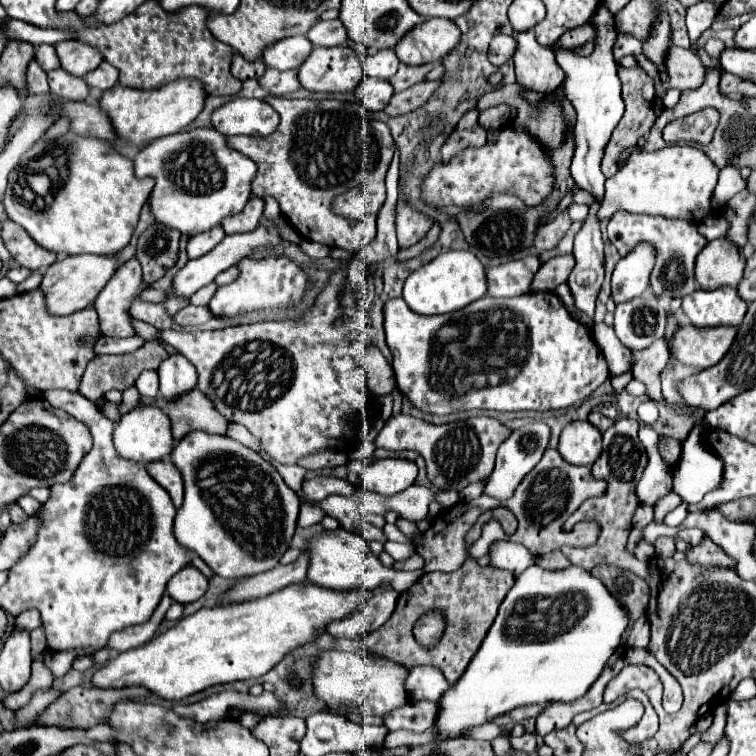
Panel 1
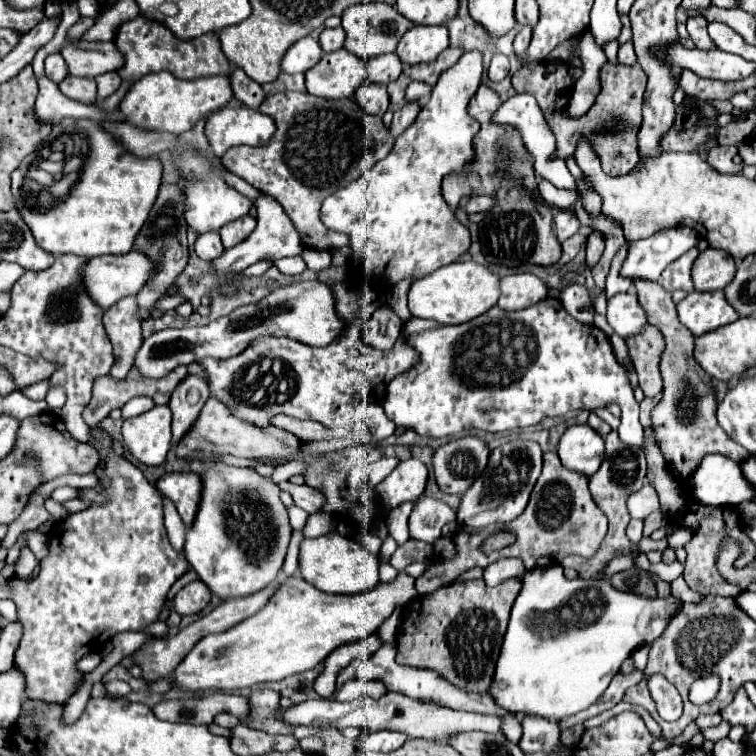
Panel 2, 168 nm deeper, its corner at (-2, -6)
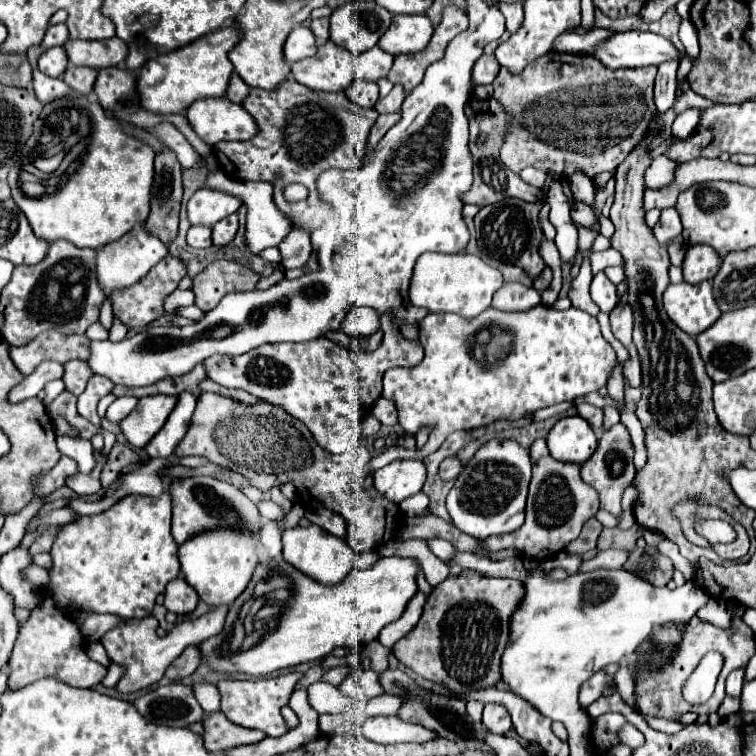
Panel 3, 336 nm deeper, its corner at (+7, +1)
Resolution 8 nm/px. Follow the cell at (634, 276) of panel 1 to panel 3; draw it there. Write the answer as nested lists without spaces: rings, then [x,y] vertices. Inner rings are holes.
[[[673,207],[663,209],[659,223],[653,227],[655,239],[657,239],[661,245],[669,245],[675,237],[681,235],[681,231],[683,231],[683,227],[681,227],[681,221],[679,221],[677,211],[675,211]]]

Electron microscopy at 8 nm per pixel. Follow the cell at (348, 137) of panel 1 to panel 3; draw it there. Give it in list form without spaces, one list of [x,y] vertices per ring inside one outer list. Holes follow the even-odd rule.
[[[285,79],[279,83],[275,89],[251,89],[249,97],[243,101],[245,111],[253,115],[257,121],[259,133],[253,137],[253,141],[221,141],[213,147],[215,159],[221,167],[221,171],[233,179],[239,181],[269,181],[275,189],[273,199],[277,209],[297,227],[307,229],[309,233],[323,227],[331,215],[329,207],[319,201],[317,195],[317,177],[327,171],[327,169],[355,169],[365,155],[365,145],[369,139],[369,131],[379,117],[375,109],[361,109],[355,103],[347,99],[347,105],[341,103],[339,93],[323,93],[323,91],[313,91],[309,87],[303,87],[301,83],[293,79]],[[289,183],[301,183],[309,189],[309,197],[303,203],[287,203],[283,199],[283,187]]]

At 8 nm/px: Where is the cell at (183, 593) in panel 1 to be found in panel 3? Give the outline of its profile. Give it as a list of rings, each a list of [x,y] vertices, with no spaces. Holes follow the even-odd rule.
[[[173,579],[165,587],[165,607],[177,615],[191,613],[197,605],[197,591],[185,579]]]

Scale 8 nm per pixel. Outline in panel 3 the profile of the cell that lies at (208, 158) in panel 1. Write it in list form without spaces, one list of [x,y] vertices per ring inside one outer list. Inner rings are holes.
[[[203,189],[189,199],[187,215],[193,225],[213,227],[217,221],[235,213],[239,205],[241,205],[241,199],[237,197],[231,197],[227,193],[213,191],[213,189]]]

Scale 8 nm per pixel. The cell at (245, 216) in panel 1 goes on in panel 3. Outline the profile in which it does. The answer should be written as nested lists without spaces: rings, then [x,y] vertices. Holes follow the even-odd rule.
[[[229,215],[213,225],[213,245],[227,245],[237,233],[237,215]]]

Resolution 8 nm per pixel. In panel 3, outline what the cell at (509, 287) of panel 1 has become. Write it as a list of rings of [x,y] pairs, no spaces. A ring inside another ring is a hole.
[[[503,283],[503,287],[493,295],[491,307],[499,311],[527,311],[541,303],[541,295],[537,289],[527,287],[523,283]]]

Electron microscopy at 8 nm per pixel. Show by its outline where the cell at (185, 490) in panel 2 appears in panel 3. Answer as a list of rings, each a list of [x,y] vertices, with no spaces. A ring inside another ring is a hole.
[[[185,477],[173,479],[169,485],[171,501],[173,501],[173,539],[181,545],[183,539],[191,535],[219,525],[237,525],[243,523],[245,527],[259,531],[259,511],[257,507],[241,493],[241,489],[233,487],[231,483],[217,481],[213,477]]]

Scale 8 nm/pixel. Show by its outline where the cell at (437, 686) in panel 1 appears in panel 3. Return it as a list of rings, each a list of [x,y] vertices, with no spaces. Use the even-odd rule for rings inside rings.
[[[487,703],[483,709],[483,723],[487,725],[487,729],[491,733],[497,735],[505,735],[511,731],[511,717],[507,713],[505,707],[497,705],[497,703]]]

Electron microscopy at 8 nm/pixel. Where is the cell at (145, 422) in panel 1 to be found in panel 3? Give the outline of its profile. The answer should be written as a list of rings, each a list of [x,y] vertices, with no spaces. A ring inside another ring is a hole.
[[[151,395],[139,399],[137,407],[129,413],[129,417],[121,421],[121,431],[129,445],[143,449],[159,433],[175,403],[177,397],[169,395]]]

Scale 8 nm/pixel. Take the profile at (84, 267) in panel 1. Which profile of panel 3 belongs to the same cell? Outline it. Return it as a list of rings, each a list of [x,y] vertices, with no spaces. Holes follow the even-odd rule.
[[[137,227],[137,233],[125,233],[125,237],[97,249],[97,261],[95,261],[97,281],[99,281],[99,285],[101,285],[101,289],[105,293],[105,301],[101,305],[101,319],[99,321],[105,323],[105,327],[111,327],[111,321],[113,321],[111,293],[119,291],[119,289],[127,289],[133,283],[137,283],[143,275],[147,275],[147,271],[155,263],[165,259],[167,253],[169,253],[169,249],[155,235],[149,235],[147,231],[143,231],[143,227]]]

